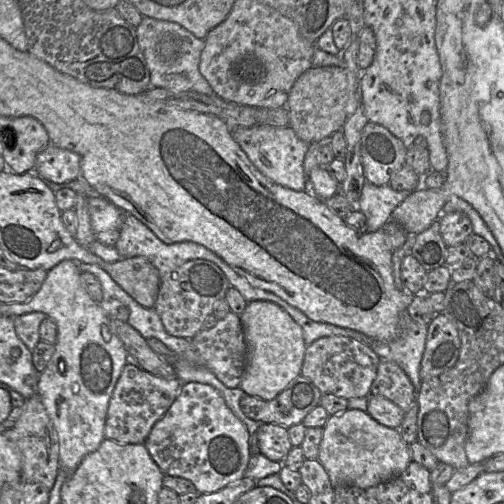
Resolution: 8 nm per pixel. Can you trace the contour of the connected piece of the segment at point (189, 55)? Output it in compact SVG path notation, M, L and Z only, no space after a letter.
M143 16L136 27L136 37L150 73L150 86L164 88L172 93L195 91L204 95L216 95L207 80L199 72L200 55L205 46L203 39L195 37L191 32L175 22L158 20Z

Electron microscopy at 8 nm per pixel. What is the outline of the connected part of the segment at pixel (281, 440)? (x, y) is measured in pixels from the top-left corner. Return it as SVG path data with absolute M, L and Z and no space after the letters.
M263 423L256 431L258 448L271 461L283 462L292 448L288 429L284 426Z

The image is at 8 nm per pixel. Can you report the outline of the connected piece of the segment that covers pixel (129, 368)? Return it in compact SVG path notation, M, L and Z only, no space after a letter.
M126 364L111 395L105 422L105 438L119 444L143 444L153 426L168 411L179 394L182 382L165 379L144 371L139 366Z

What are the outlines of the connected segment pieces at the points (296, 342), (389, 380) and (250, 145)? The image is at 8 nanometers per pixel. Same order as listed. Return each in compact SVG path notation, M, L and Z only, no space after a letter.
M250 301L239 316L246 342L246 367L239 387L250 396L271 400L301 374L307 347L302 329L285 310L270 301Z
M384 358L379 360L370 394L387 398L405 413L417 402L417 393L408 375L395 362Z
M226 124L233 139L264 176L291 190L307 191L308 180L303 164L309 144L302 141L291 127L274 127L269 125L241 127L239 125Z

